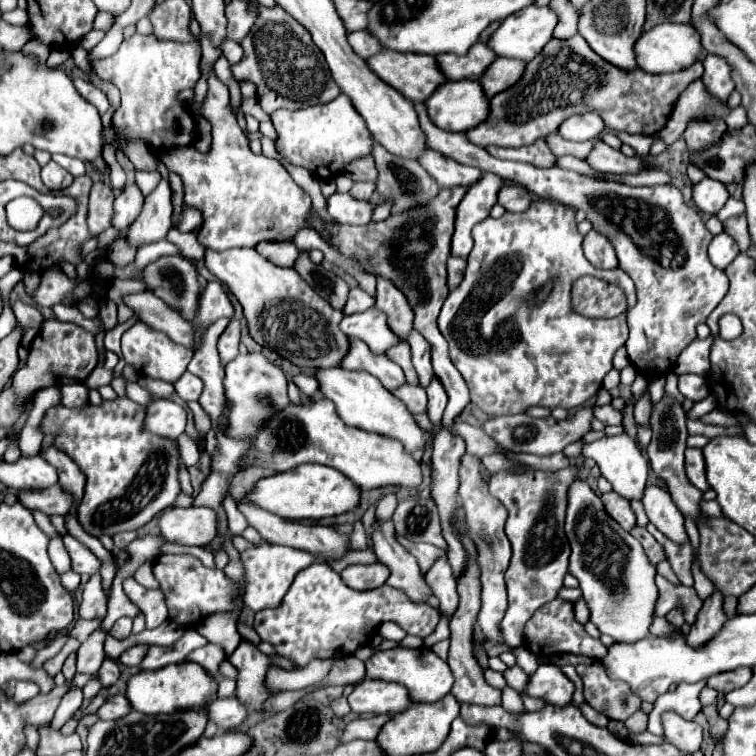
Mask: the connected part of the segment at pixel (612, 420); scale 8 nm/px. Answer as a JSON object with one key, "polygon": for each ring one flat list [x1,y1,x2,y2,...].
{"polygon":[[593,405,593,417,599,419,603,425,621,425,623,421,623,413,613,409,613,405]]}

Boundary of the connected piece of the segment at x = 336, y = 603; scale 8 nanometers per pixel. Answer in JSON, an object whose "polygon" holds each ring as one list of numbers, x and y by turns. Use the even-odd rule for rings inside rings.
{"polygon":[[317,561,315,565,309,565,301,573,297,573,291,589,283,597,281,605,275,609,263,609,255,613,255,631,261,637,261,641,269,641,275,651,291,661,295,661,299,667,305,667,312,659,343,659,353,655,359,647,367,645,373,637,373,631,385,621,399,623,401,629,405,629,409,635,417,637,429,637,437,623,439,623,439,611,429,605,411,605,411,601,401,593,399,589,393,589,389,585,381,585,371,591,355,591,343,583,339,573,335,573,327,563]]}

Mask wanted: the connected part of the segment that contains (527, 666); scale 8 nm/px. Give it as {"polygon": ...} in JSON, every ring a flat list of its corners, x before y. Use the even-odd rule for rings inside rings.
{"polygon":[[525,645,515,647,515,649,513,649,513,653,515,653,515,657,517,657,517,665,519,665,527,675,535,673,535,669,539,667,539,661,537,661,535,653,531,653]]}

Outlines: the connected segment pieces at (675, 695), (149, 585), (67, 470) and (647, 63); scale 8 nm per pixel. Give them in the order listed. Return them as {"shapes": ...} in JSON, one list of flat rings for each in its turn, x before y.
{"shapes":[[[707,679,697,681,697,683,679,683,677,689,673,693,663,693,657,701,653,711,649,713,649,731,655,735,665,737,663,733,663,723,661,723,661,715,667,711,673,711,677,715,681,715,687,721,693,721,695,715,701,711,701,703,699,703,699,691,707,685]],[[145,561,137,571,135,571,135,581,139,585,143,585,145,589,155,589,155,577,153,577,153,571,151,571,151,561]],[[41,445,39,455,57,469,59,485,63,489,67,489,67,493,71,493,75,497,75,505,71,507,71,515,75,515,75,507,79,505,79,501,83,497,83,489,85,489,85,475,83,475,83,471,77,467,75,461,71,461,71,457,67,457,67,453,59,451,55,445,49,445,49,447]],[[667,23,667,25,655,25,653,29,645,31,635,43,635,55,637,65,647,73,675,73,687,69,695,61,703,61,707,51,703,49,701,37,693,25]]]}

